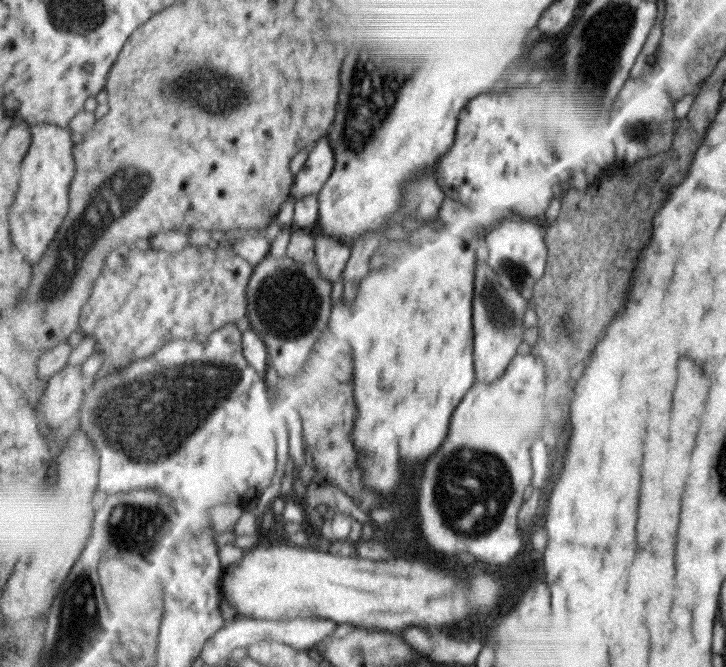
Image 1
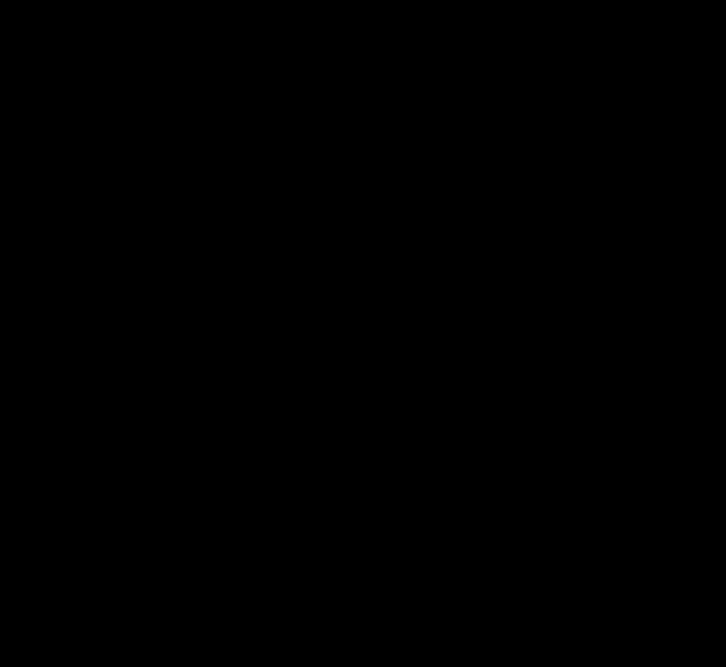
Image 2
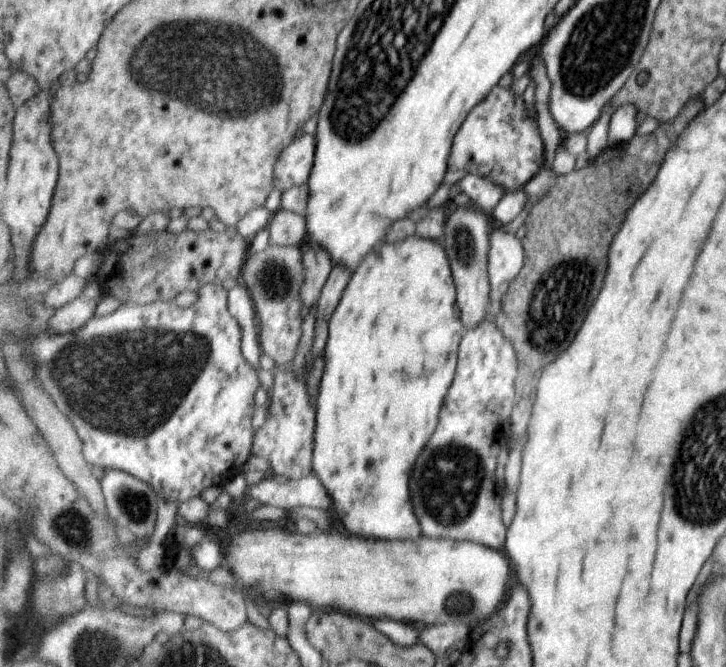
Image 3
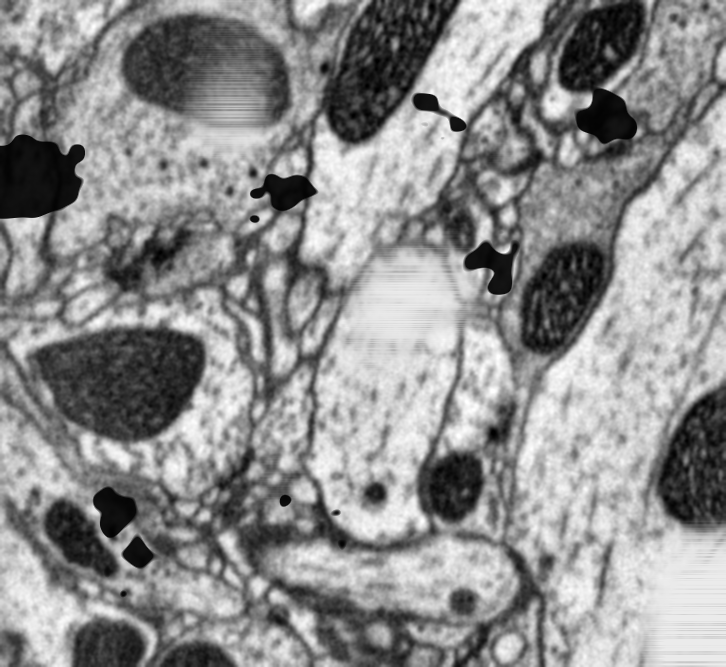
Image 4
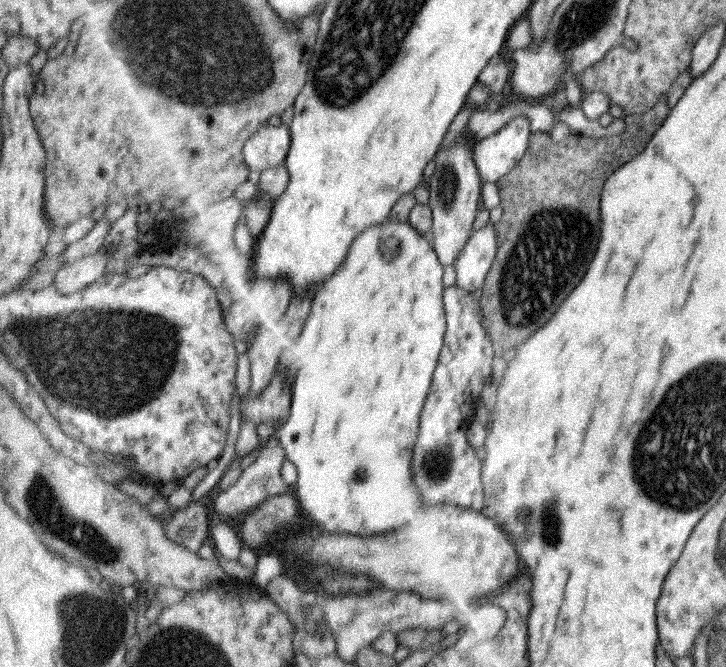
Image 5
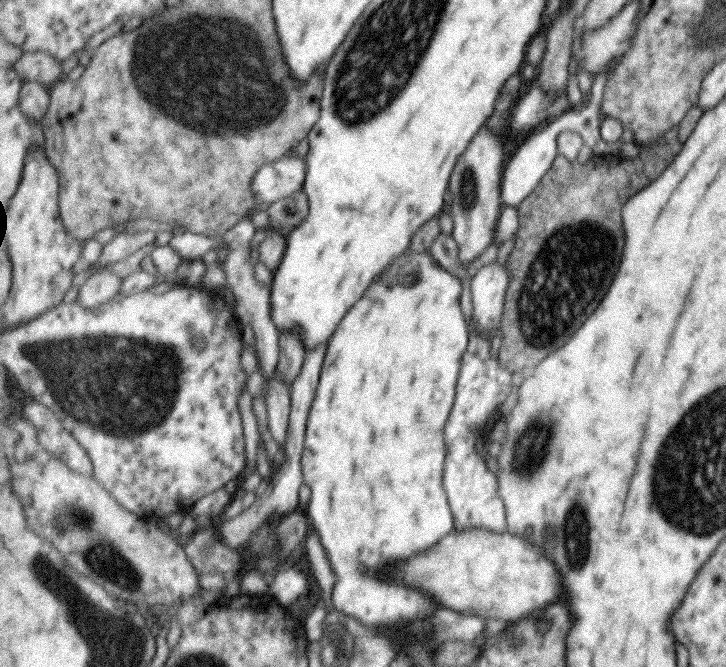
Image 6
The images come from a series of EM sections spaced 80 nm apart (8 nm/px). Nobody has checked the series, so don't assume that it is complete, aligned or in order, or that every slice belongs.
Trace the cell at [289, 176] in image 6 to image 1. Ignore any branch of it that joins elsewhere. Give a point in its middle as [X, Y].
[321, 161]

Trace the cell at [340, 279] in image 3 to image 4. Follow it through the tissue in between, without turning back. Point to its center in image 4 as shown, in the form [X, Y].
[314, 335]

